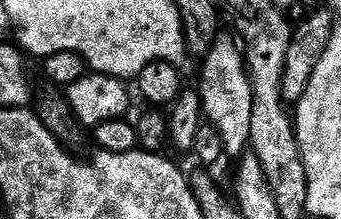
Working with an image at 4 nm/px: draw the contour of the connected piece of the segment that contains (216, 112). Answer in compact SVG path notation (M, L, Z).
M217 38L209 47L209 53L200 61L201 64L201 110L204 119L213 125L225 147L226 157L239 158L250 147L251 110L253 109L253 84L249 81L249 73L242 49L236 43Z

